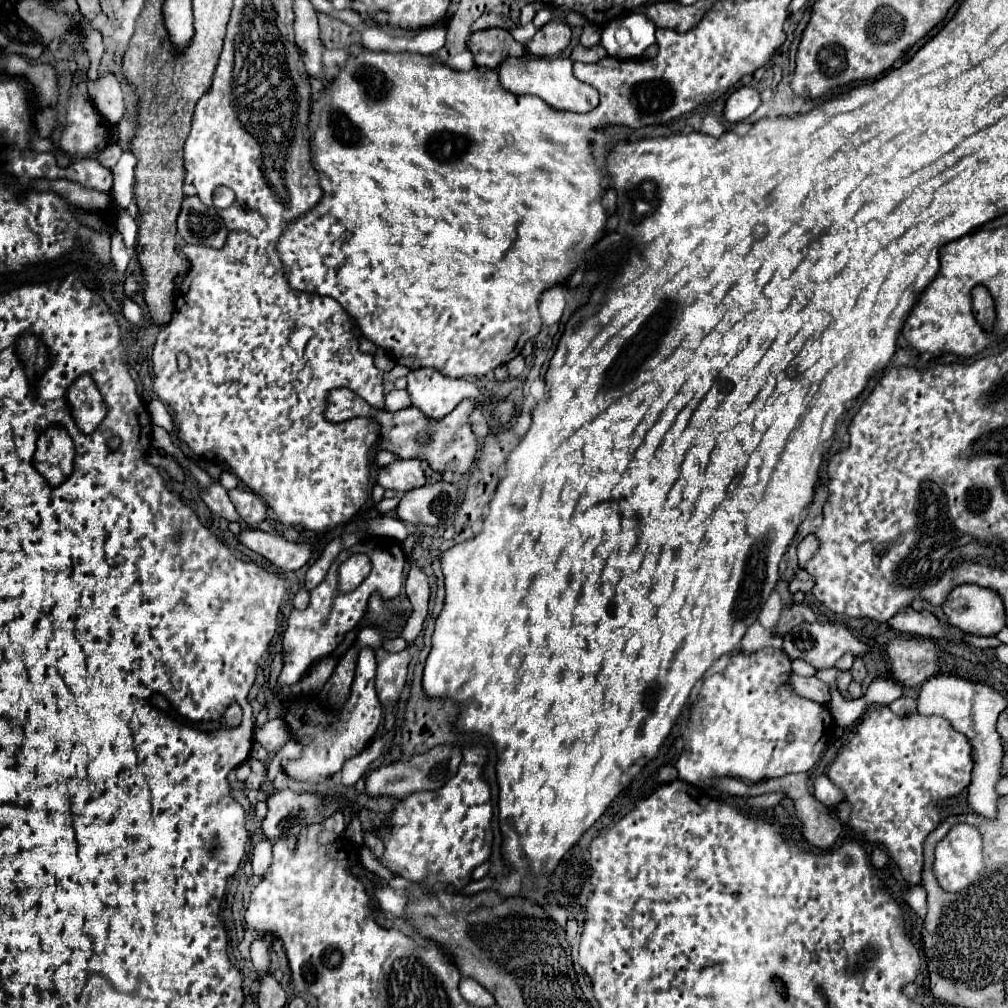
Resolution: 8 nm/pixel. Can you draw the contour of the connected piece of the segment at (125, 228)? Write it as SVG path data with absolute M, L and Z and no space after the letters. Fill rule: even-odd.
M127 213L127 215L121 215L117 221L115 221L115 229L123 235L125 239L125 245L129 249L133 249L137 245L137 221Z

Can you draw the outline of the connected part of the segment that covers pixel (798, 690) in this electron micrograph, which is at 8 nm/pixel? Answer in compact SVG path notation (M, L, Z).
M789 673L787 675L787 685L799 697L807 697L807 699L823 703L823 705L827 705L831 701L829 687L821 679L817 679L817 677L801 677L801 675Z

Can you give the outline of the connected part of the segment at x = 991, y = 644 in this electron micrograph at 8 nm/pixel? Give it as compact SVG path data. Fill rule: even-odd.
M965 634L965 639L963 639L966 643L969 643L975 647L986 649L986 648L997 648L999 640L997 637L982 637L975 636L971 634Z

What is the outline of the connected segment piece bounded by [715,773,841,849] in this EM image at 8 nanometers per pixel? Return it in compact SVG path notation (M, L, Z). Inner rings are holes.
M808 773L789 774L785 776L786 777L761 781L753 785L746 785L736 778L725 778L721 779L721 781L715 785L715 789L720 792L728 792L731 795L750 797L778 791L786 792L787 796L794 801L796 816L801 819L803 837L805 837L811 845L815 845L815 847L819 847L819 849L829 849L829 847L837 841L837 837L839 837L839 833L841 833L841 823L839 823L837 819L833 819L833 817L829 815L827 807L813 797L808 786Z

